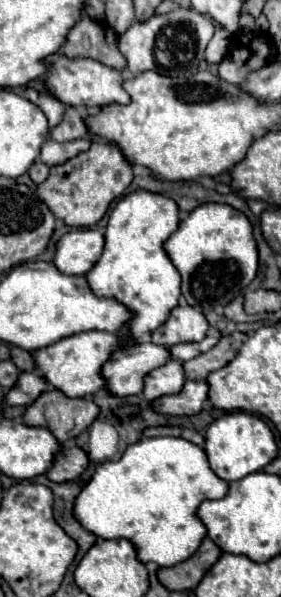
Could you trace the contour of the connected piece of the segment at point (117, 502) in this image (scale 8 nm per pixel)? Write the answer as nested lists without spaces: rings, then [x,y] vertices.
[[[150,437],[130,445],[120,461],[106,461],[96,467],[94,477],[76,497],[76,519],[96,537],[128,539],[138,551],[142,563],[154,561],[160,567],[172,567],[196,553],[206,527],[198,517],[198,507],[204,499],[222,499],[228,493],[228,483],[222,481],[208,465],[204,449],[182,437]]]

